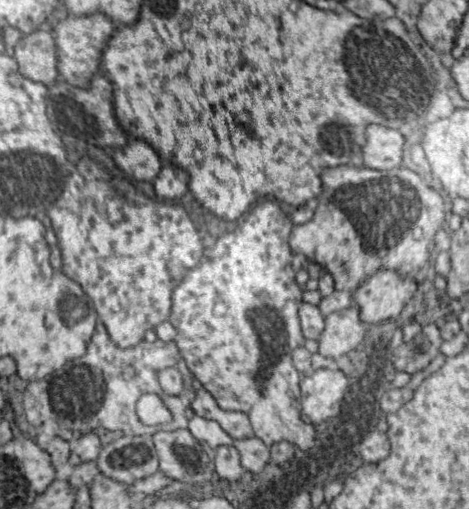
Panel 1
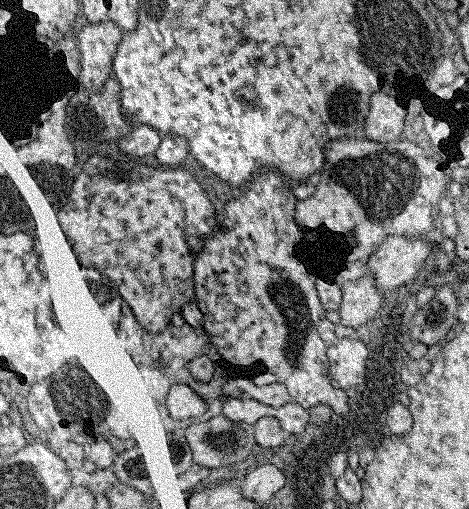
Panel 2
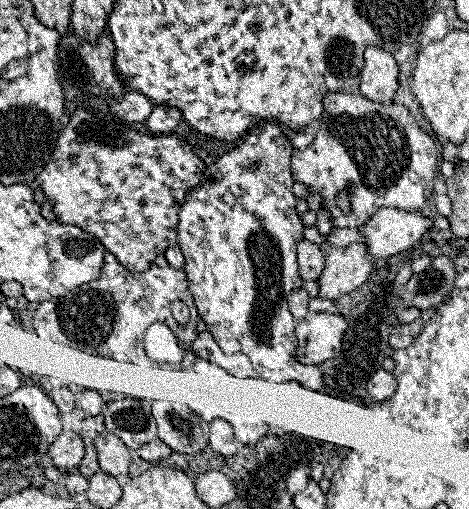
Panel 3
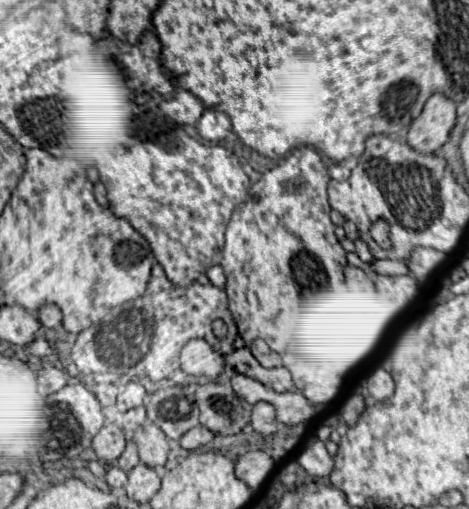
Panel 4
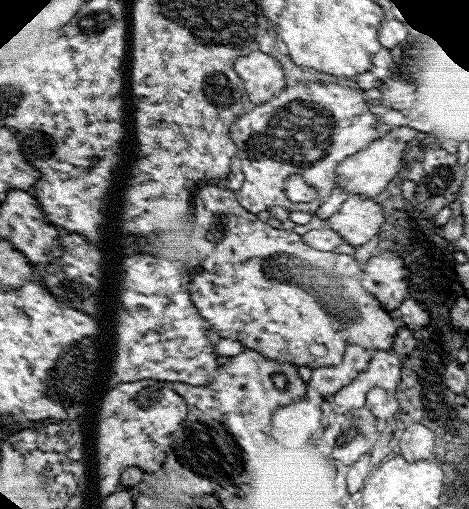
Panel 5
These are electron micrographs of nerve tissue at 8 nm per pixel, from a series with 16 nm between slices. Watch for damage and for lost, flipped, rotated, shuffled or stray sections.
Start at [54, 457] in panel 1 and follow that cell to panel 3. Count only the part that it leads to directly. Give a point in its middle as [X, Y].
[63, 398]

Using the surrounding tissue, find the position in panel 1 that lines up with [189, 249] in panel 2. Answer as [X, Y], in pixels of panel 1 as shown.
[170, 277]

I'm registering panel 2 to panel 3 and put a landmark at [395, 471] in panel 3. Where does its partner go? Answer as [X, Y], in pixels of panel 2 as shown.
[424, 475]

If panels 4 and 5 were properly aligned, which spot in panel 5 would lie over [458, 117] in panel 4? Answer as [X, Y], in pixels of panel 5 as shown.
[269, 54]

